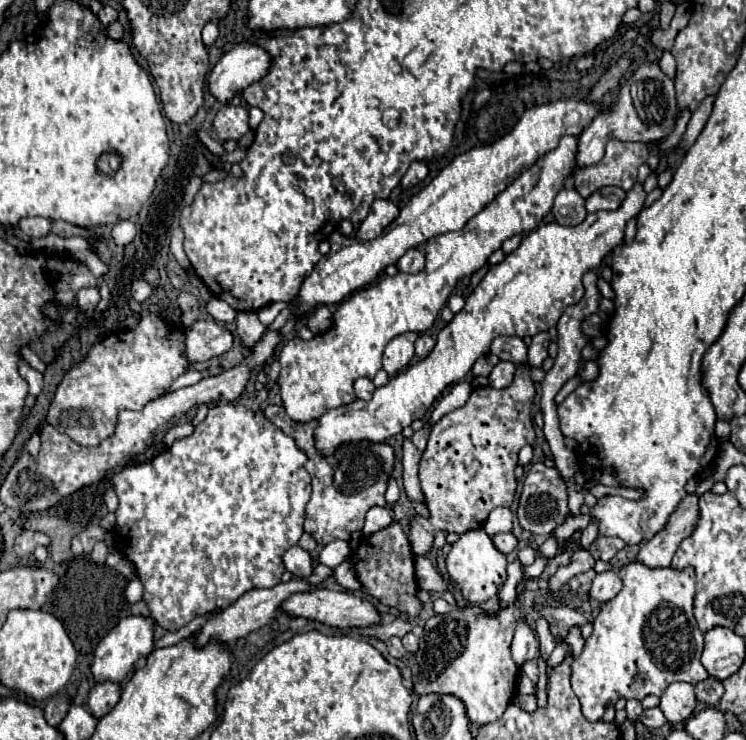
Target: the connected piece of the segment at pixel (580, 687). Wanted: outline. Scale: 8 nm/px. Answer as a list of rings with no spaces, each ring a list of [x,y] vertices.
[[[630,563],[626,567],[596,565],[596,571],[616,571],[622,579],[622,591],[602,605],[582,653],[572,657],[572,689],[588,721],[600,721],[606,705],[620,697],[642,701],[648,695],[660,697],[676,681],[696,685],[708,679],[700,663],[704,637],[692,615],[696,577],[690,567],[674,571],[672,567],[648,569]]]

